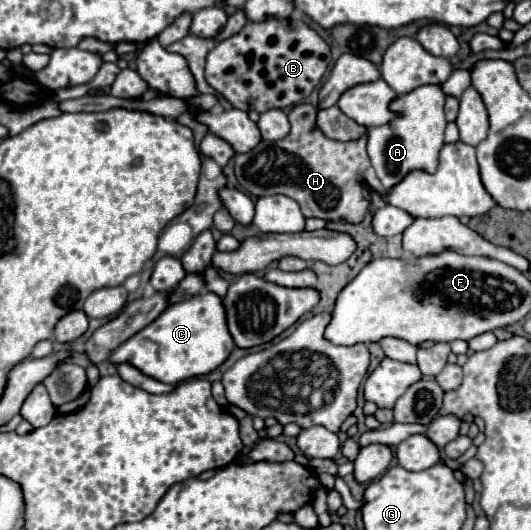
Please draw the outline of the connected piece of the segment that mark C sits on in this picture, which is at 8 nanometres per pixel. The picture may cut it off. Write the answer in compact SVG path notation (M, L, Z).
M207 291L169 305L153 323L111 351L109 363L129 363L157 381L177 385L185 379L217 369L233 349L235 343L227 331L221 297Z

